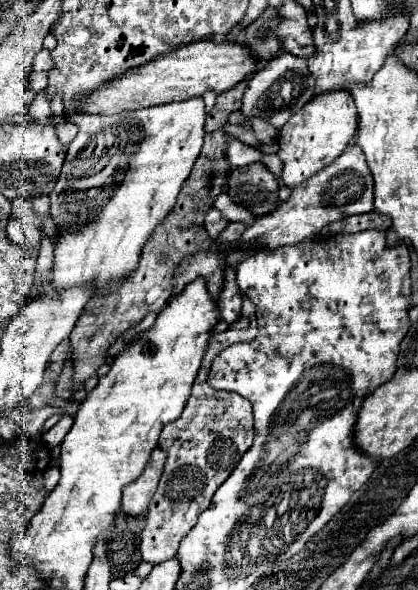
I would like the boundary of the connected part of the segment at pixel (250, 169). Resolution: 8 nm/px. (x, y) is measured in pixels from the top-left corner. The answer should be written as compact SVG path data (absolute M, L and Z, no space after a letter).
M262 164L236 168L228 176L228 196L256 216L264 216L278 206L278 180Z

